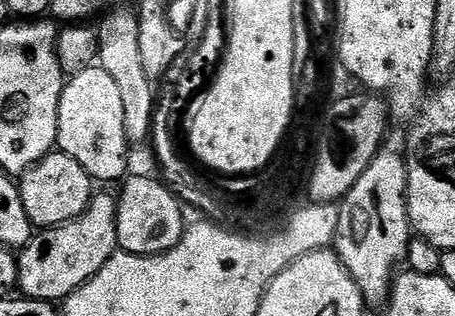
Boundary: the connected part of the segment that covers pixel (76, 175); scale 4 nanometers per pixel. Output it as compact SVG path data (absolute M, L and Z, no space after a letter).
M51 152L45 154L31 170L21 175L18 191L30 223L35 228L49 228L75 222L88 208L91 198L96 193L96 186L88 172L84 172L84 168L80 168L80 164L72 160L72 156Z

